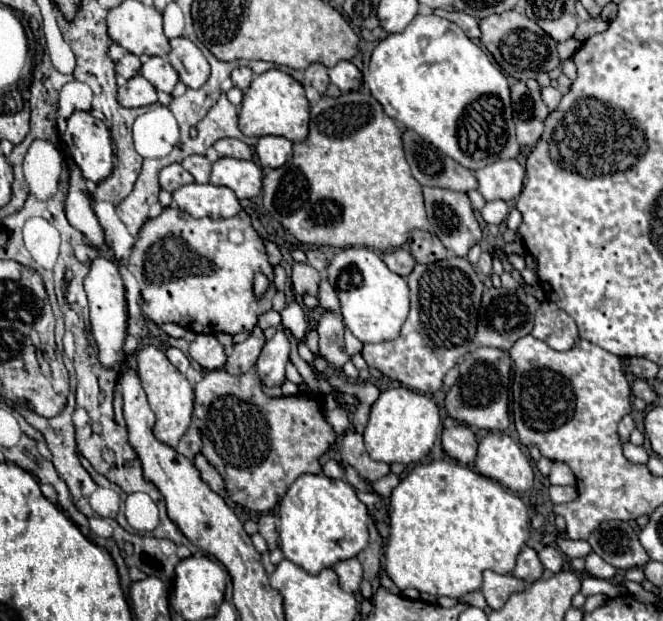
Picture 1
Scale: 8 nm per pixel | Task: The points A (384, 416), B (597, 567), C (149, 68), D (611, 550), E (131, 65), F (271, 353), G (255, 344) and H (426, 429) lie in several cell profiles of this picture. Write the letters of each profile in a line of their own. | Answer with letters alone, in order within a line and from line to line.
A H
B
C
D
E
F
G

